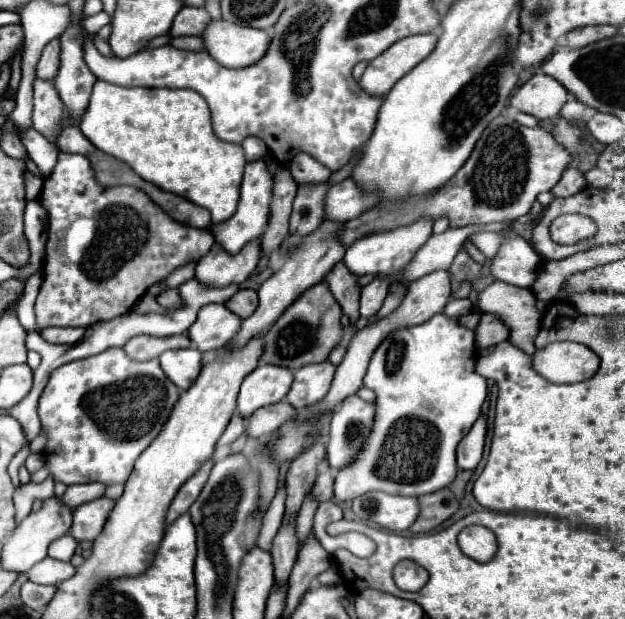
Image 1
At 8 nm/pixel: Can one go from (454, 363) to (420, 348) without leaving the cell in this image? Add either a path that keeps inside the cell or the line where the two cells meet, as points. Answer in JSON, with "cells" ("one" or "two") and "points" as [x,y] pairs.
{"cells":"one","points":[[450,367]]}

